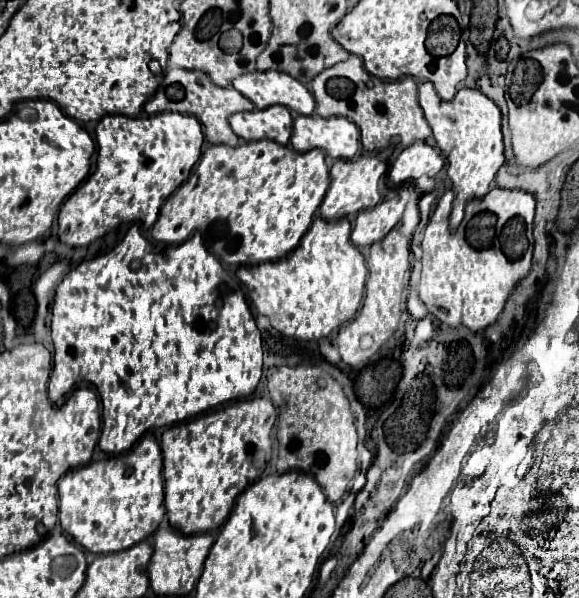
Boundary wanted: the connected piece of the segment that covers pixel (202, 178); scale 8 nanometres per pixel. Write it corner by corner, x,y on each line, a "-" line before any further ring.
274,140
240,142
238,146
210,144
206,146
190,178
164,202
160,216
152,226
152,236
162,244
180,244
194,232
200,232
208,250
228,266
278,260
292,252
306,234
328,190
328,180
330,172
322,150
298,154
296,150
290,150
290,146
282,146

